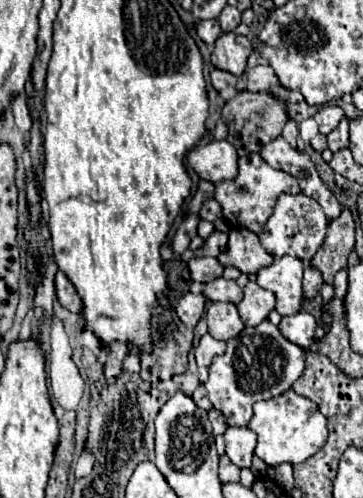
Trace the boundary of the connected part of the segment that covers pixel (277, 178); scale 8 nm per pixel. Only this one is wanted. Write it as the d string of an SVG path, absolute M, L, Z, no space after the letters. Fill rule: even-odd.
M256 154L242 156L238 160L238 176L228 182L216 182L214 184L214 200L222 206L222 216L228 228L246 228L250 232L260 232L266 220L274 212L274 204L278 196L282 194L298 194L300 186L298 180L282 170L272 168L262 158L256 158Z

